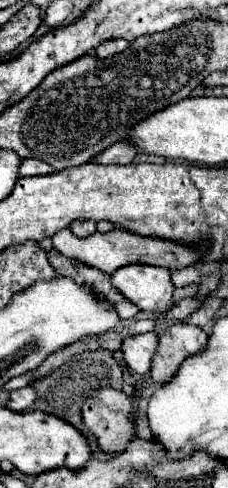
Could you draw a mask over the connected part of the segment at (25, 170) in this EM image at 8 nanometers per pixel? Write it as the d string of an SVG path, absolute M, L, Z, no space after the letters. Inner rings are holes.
M26 158L20 166L20 176L48 176L56 170L52 170L52 166L48 166L48 162L38 160L38 158Z

